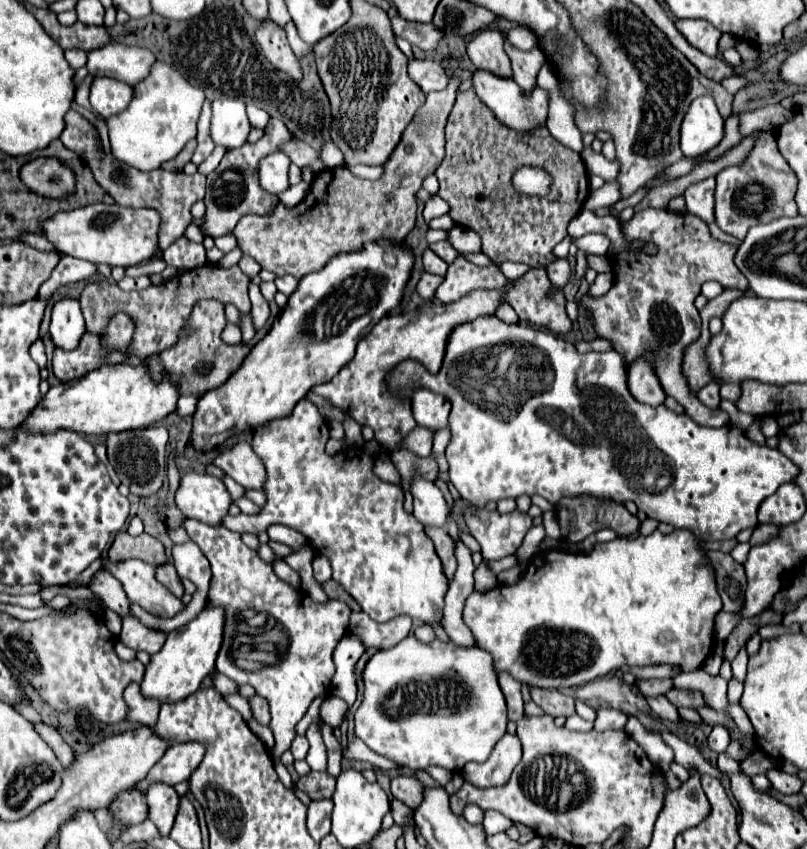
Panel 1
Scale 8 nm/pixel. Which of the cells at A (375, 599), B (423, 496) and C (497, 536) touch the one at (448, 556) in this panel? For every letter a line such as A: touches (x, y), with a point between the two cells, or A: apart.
A: touches (436, 553)
B: touches (434, 526)
C: apart

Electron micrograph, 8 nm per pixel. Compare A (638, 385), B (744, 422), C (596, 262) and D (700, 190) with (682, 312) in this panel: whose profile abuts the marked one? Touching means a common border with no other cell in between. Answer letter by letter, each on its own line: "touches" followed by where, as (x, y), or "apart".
A: touches (651, 370)
B: touches (726, 412)
C: touches (611, 264)
D: touches (698, 217)

